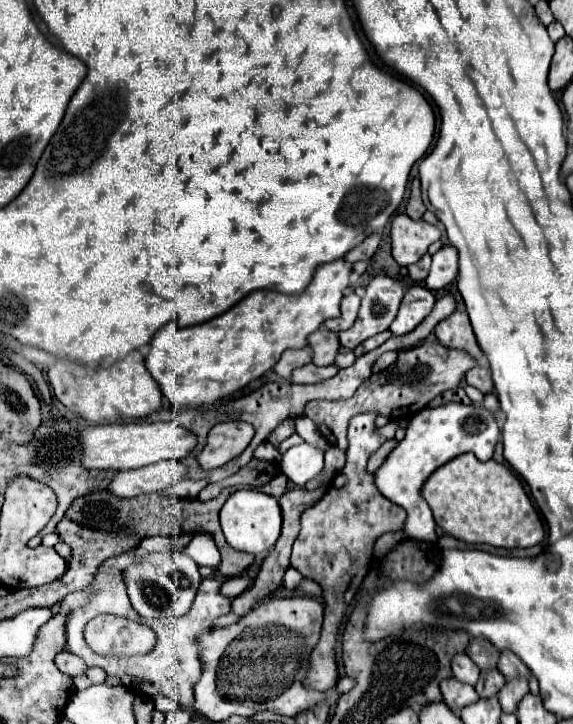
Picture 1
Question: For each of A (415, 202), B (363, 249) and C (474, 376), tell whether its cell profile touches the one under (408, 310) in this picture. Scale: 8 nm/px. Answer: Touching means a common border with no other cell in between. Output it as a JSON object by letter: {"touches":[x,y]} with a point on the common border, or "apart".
{"A":"apart","B":"apart","C":"apart"}

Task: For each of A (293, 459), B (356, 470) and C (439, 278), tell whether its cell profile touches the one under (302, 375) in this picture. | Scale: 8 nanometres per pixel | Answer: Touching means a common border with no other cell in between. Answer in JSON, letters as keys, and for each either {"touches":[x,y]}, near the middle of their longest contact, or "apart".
{"A":"apart","B":"apart","C":"apart"}

